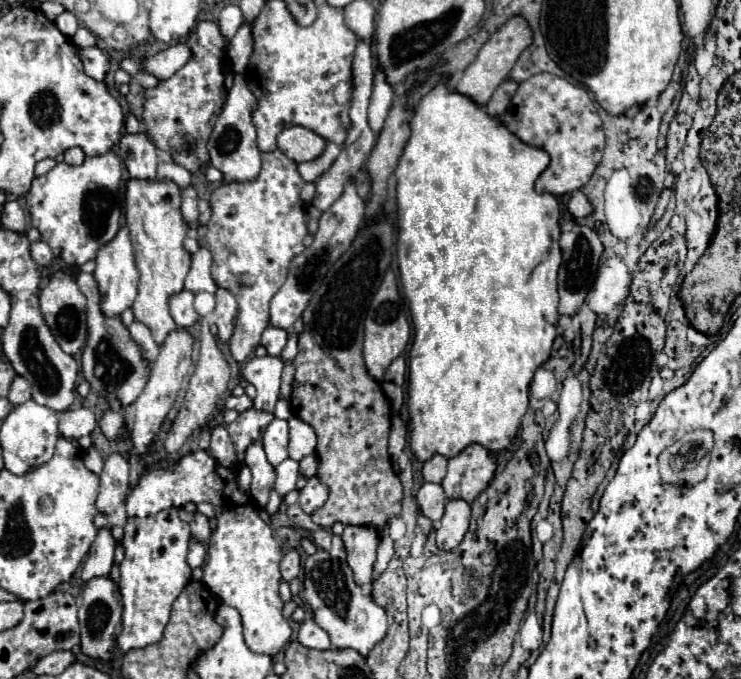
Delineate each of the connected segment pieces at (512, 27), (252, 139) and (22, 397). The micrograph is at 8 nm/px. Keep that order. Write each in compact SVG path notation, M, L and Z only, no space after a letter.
M520 16L510 18L510 20L480 48L476 60L466 68L464 76L460 78L460 82L458 82L458 86L456 86L456 92L460 92L462 96L468 96L470 100L474 100L478 106L484 108L484 106L486 106L486 100L490 100L494 88L498 88L498 84L502 84L502 82L508 78L508 74L510 74L512 66L516 64L520 52L522 52L524 48L528 48L530 44L532 44L532 32L530 32L526 20L520 18Z
M234 76L234 86L230 88L224 108L214 124L212 136L208 140L210 164L218 168L224 176L224 182L252 182L260 172L260 150L256 146L256 128L250 120L250 112L254 108L254 94L246 88L244 76Z
M16 376L14 382L12 382L12 386L10 386L10 396L8 398L10 398L12 404L22 404L22 402L30 400L32 392L30 392L28 380L22 378L22 376Z

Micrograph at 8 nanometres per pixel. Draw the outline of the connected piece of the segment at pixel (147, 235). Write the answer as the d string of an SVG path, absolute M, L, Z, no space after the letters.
M130 180L126 186L126 226L130 230L130 238L132 238L134 252L136 252L136 264L138 264L138 272L140 272L138 296L132 304L134 320L148 326L154 340L162 346L166 336L178 328L170 316L168 298L182 292L184 278L190 270L190 254L184 250L184 238L188 232L188 224L180 212L180 188L172 180L154 180L154 182Z

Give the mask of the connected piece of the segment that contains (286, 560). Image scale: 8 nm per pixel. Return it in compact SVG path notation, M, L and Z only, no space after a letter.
M290 550L290 552L286 552L286 556L280 562L282 580L290 582L290 580L294 580L298 576L298 572L300 572L300 556L298 556L296 550Z

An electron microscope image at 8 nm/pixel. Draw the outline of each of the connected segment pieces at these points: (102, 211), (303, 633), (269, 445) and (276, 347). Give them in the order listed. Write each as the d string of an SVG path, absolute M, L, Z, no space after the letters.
M114 150L100 156L86 156L80 166L70 166L66 162L56 164L48 174L34 178L32 188L26 194L32 224L52 252L66 264L82 266L84 262L94 260L98 250L118 234L122 226L118 200L120 182L122 160Z
M304 620L300 624L298 642L304 644L306 648L316 648L316 650L328 650L330 648L328 632L324 632L314 620Z
M274 418L266 426L262 434L262 442L264 442L266 458L272 466L278 466L282 460L286 460L288 458L288 422Z
M266 328L264 334L262 334L262 340L260 344L268 350L270 356L280 356L280 352L284 350L286 346L286 330L280 330L280 328Z

